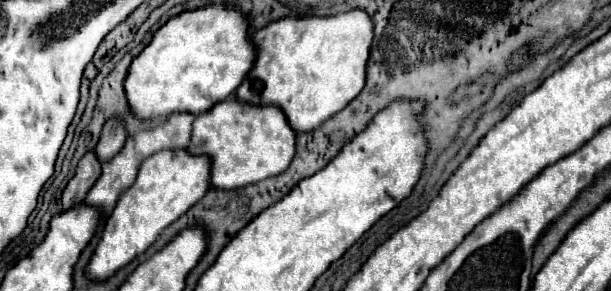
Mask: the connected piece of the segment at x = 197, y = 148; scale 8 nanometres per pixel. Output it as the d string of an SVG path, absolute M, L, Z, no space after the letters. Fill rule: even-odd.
M228 98L210 112L196 116L192 138L186 152L210 158L210 186L216 190L234 190L278 176L288 168L294 152L296 132L288 126L286 116L276 106L252 106Z

